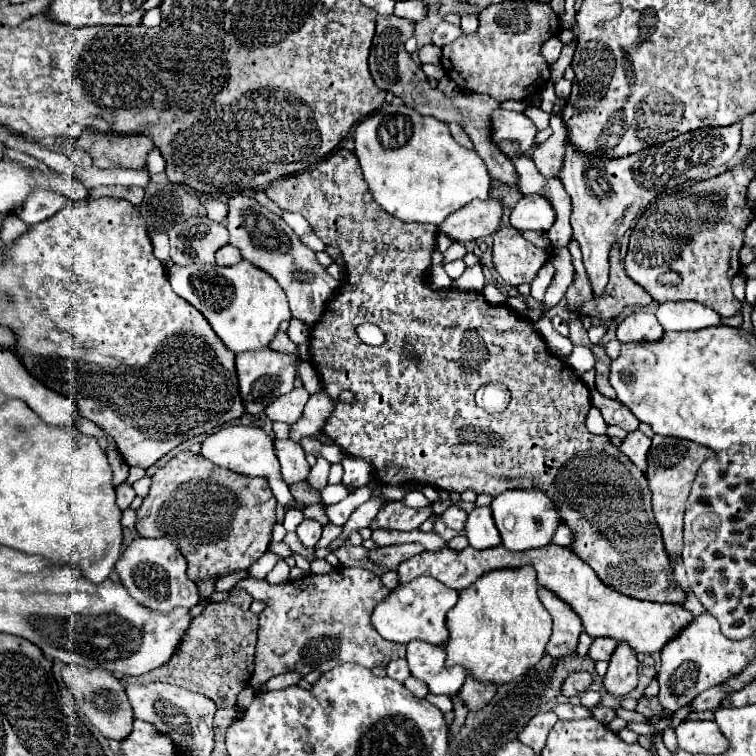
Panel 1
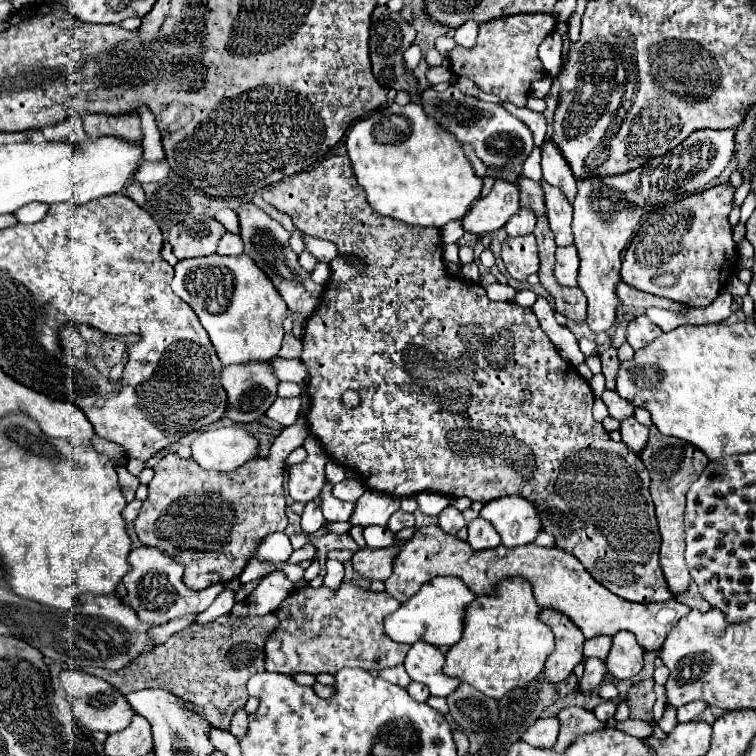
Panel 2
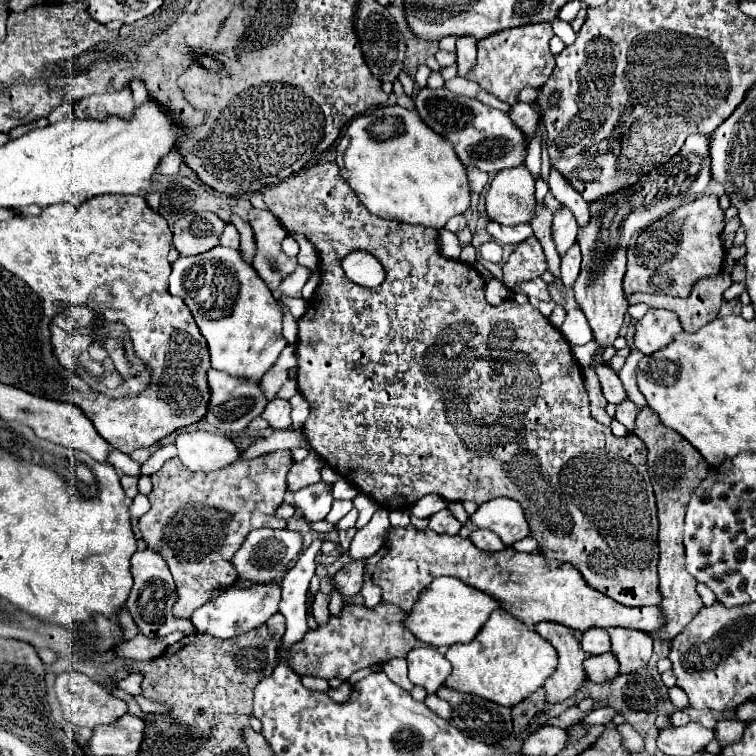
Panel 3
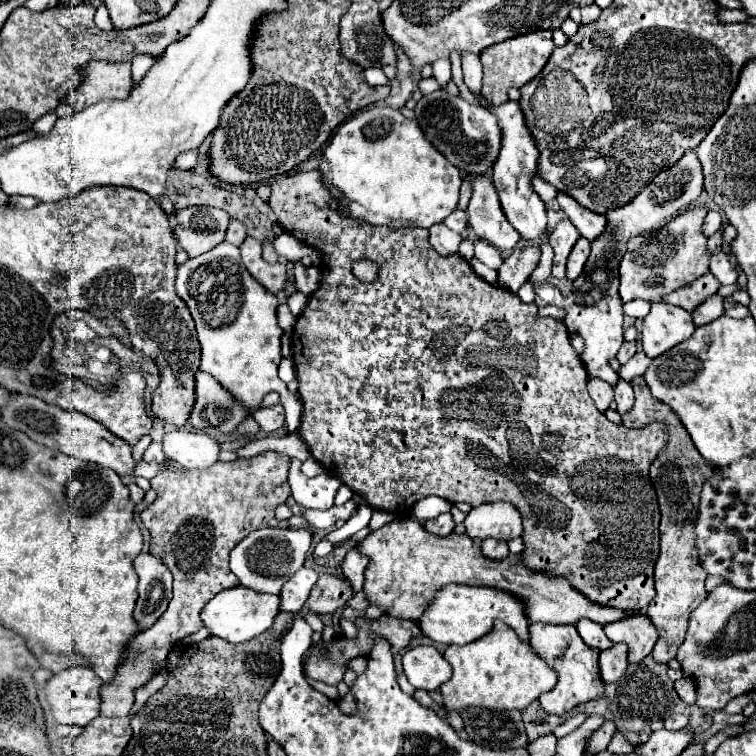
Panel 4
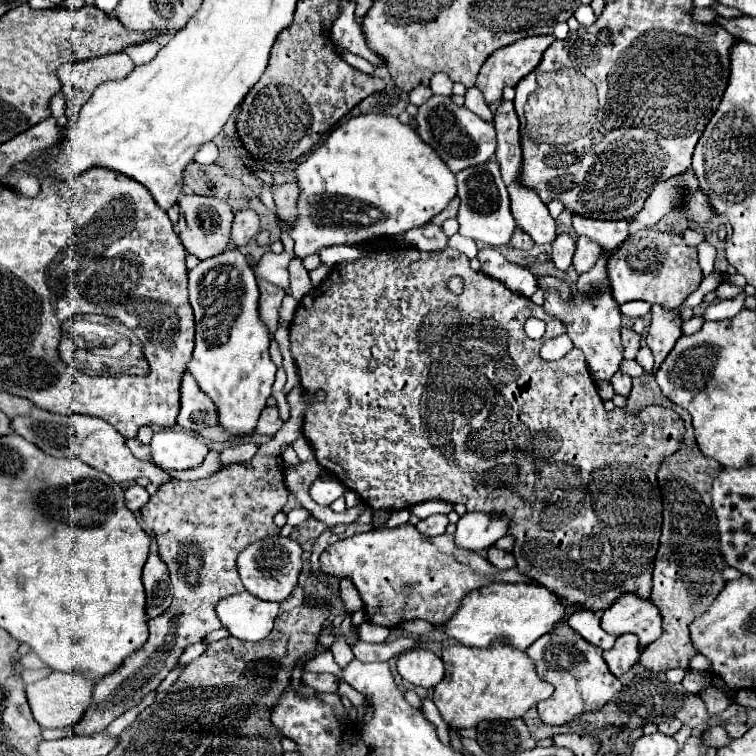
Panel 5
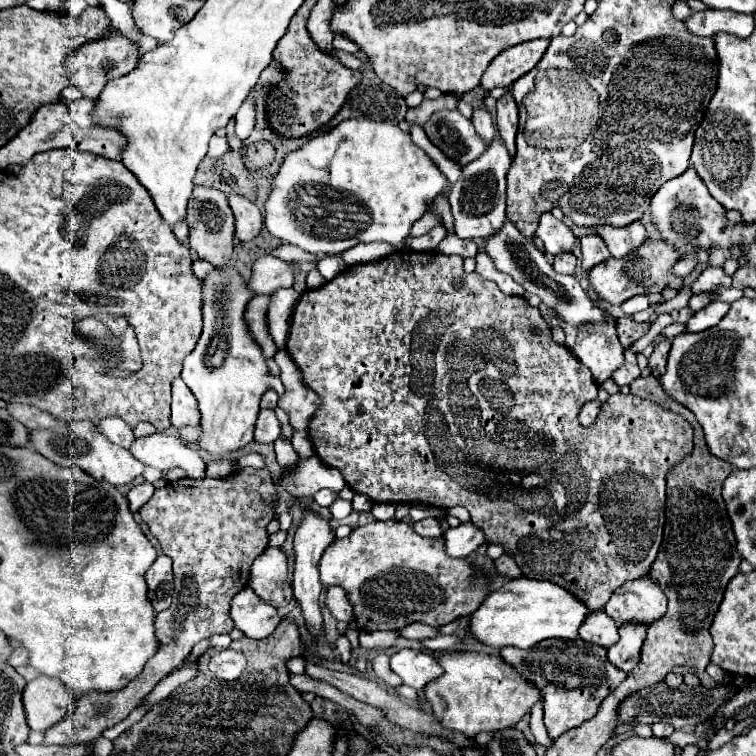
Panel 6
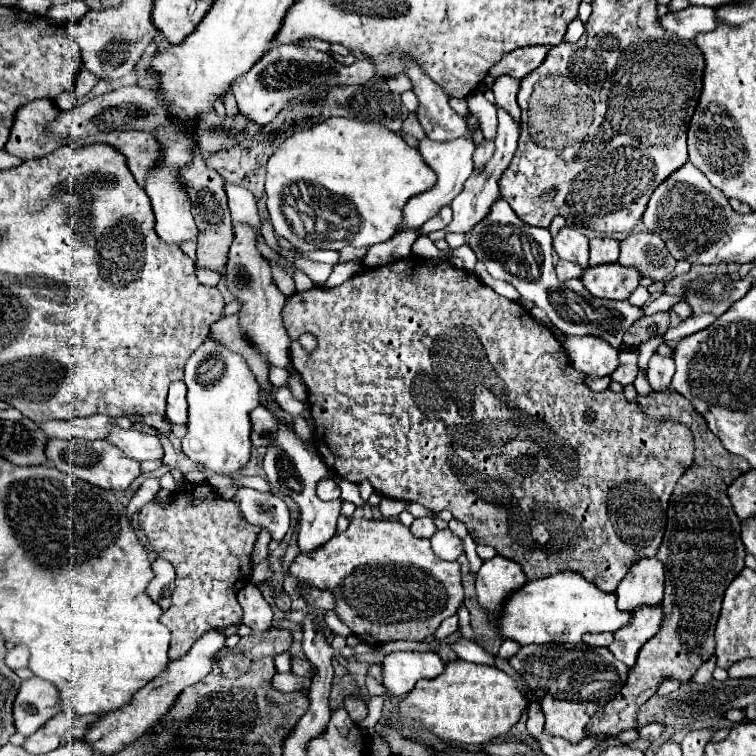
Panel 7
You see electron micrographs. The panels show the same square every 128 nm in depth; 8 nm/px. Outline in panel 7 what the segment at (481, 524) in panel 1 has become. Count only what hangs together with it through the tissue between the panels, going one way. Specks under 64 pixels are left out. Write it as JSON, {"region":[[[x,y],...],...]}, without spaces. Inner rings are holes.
{"region":[[[494,556],[492,560],[486,560],[482,564],[480,572],[476,574],[476,594],[480,606],[492,616],[490,622],[494,628],[498,626],[506,600],[526,582],[528,578],[524,576],[520,564],[516,564],[514,560]]]}

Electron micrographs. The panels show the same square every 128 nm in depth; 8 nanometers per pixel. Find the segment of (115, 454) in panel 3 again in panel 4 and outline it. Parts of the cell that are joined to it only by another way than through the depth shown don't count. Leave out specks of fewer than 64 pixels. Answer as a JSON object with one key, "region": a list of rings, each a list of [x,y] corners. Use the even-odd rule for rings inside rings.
{"region":[[[138,462],[138,466],[136,466],[136,472],[134,472],[134,476],[144,476],[144,478],[148,478],[148,480],[152,480],[156,474],[160,474],[164,468],[168,466],[168,462],[160,462],[160,464],[146,464],[146,462]]]}

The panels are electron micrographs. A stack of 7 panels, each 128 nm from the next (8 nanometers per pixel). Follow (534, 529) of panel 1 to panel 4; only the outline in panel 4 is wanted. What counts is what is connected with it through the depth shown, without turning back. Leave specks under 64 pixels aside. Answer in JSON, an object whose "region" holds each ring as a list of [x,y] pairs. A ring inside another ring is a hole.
{"region":[[[490,502],[472,508],[464,520],[466,534],[480,542],[484,538],[510,540],[522,534],[520,512],[506,502]]]}

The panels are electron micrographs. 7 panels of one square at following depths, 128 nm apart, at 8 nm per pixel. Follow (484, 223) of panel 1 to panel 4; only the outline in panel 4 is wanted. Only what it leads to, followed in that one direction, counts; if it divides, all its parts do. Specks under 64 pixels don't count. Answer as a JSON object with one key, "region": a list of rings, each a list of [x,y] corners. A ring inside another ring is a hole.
{"region":[[[504,102],[500,106],[485,107],[488,112],[492,112],[498,118],[498,126],[502,132],[502,146],[500,154],[492,166],[492,180],[500,192],[500,204],[504,208],[504,214],[508,222],[522,234],[524,240],[538,240],[546,234],[546,224],[548,224],[548,214],[546,206],[532,188],[532,178],[536,172],[536,146],[532,144],[532,136],[524,124],[522,110],[518,102]]]}

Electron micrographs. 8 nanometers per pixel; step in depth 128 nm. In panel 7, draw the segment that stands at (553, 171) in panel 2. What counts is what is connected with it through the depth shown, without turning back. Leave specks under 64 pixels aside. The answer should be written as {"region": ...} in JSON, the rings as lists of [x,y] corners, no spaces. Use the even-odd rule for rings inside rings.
{"region":[[[640,232],[620,242],[618,264],[638,270],[642,278],[664,282],[666,274],[674,270],[676,260],[656,234]]]}

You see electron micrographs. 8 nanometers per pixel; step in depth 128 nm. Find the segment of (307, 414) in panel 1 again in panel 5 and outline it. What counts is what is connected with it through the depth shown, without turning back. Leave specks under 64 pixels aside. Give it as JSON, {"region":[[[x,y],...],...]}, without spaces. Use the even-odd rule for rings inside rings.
{"region":[[[302,384],[294,386],[288,392],[290,420],[276,432],[276,436],[258,448],[256,456],[242,464],[230,464],[216,474],[184,482],[170,480],[162,484],[148,504],[140,510],[144,524],[156,534],[160,558],[170,570],[170,580],[174,586],[174,600],[170,608],[148,620],[150,638],[130,660],[124,660],[120,672],[104,676],[98,680],[92,690],[92,702],[86,708],[82,720],[66,730],[68,736],[80,734],[90,736],[108,728],[126,710],[138,706],[146,694],[156,690],[156,686],[166,678],[166,674],[178,664],[182,652],[194,642],[202,642],[210,632],[220,630],[222,622],[216,614],[216,606],[222,598],[244,592],[244,584],[238,576],[236,558],[238,554],[258,542],[272,536],[278,536],[278,530],[272,522],[274,514],[282,510],[288,498],[288,490],[280,472],[280,450],[288,440],[296,440],[302,434],[304,412],[312,402],[322,402],[324,392],[310,394]]]}

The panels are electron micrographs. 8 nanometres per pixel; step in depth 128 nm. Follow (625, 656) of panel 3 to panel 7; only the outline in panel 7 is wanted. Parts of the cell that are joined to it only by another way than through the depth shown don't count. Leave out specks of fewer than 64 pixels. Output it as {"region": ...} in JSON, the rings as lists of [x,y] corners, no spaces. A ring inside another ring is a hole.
{"region":[[[658,558],[638,560],[616,588],[618,604],[636,610],[640,604],[660,604],[664,592],[664,564]]]}

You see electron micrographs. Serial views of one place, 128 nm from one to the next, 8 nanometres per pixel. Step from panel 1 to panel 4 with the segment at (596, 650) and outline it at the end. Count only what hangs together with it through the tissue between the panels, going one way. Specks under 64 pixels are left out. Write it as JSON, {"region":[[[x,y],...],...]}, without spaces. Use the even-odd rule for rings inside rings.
{"region":[[[582,618],[582,620],[578,620],[576,628],[578,628],[580,638],[582,638],[590,648],[606,650],[606,648],[610,648],[610,646],[612,646],[612,642],[604,636],[602,624],[596,624],[596,622],[588,620],[588,618]]]}

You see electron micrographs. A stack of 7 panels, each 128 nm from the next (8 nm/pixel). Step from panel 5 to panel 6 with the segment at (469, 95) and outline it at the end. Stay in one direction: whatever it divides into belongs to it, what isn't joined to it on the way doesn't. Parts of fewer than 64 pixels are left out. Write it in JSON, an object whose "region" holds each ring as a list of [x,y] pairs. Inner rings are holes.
{"region":[[[474,112],[472,122],[474,122],[474,128],[476,128],[478,136],[480,136],[484,142],[492,142],[492,140],[494,140],[496,130],[494,130],[494,126],[492,126],[492,120],[490,120],[490,114],[488,114],[488,112]]]}

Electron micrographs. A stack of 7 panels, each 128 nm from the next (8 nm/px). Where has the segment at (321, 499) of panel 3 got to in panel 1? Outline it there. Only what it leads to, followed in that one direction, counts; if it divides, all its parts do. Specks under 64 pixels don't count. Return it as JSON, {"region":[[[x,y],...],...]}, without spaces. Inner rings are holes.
{"region":[[[304,518],[304,520],[300,522],[300,526],[296,528],[296,534],[298,534],[298,538],[302,540],[304,546],[314,548],[314,544],[316,544],[316,542],[320,540],[320,536],[322,536],[322,524],[316,522],[316,520],[312,520],[312,518]]]}

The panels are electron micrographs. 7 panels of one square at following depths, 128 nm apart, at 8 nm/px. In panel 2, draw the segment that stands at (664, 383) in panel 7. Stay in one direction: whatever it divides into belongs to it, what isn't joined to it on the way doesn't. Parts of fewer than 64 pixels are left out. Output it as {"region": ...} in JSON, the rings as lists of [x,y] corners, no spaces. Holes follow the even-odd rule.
{"region":[[[636,316],[628,324],[626,340],[634,350],[642,350],[648,344],[652,344],[660,334],[662,334],[662,328],[656,326],[652,320],[648,320],[648,316]]]}

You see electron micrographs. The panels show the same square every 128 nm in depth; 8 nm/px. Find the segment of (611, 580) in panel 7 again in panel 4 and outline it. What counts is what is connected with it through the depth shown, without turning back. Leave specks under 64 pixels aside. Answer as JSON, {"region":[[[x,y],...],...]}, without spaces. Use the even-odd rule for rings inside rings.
{"region":[[[312,170],[312,172],[296,172],[296,174],[284,174],[284,176],[278,176],[274,182],[272,182],[272,194],[270,194],[270,206],[274,210],[274,214],[278,216],[278,224],[288,232],[292,234],[294,238],[306,242],[308,246],[314,246],[320,254],[322,254],[322,282],[320,282],[320,288],[310,294],[308,298],[308,306],[306,310],[296,318],[296,324],[294,324],[294,332],[292,332],[292,358],[294,358],[294,366],[296,366],[296,378],[298,378],[298,394],[300,394],[300,400],[302,400],[302,406],[304,406],[304,416],[302,416],[302,426],[298,430],[298,434],[302,436],[302,440],[306,440],[306,444],[310,446],[310,452],[312,456],[324,466],[324,470],[330,474],[330,476],[336,476],[338,480],[342,480],[354,494],[362,496],[372,508],[376,510],[384,510],[384,512],[392,512],[392,514],[406,514],[412,510],[412,506],[426,498],[426,496],[440,496],[440,498],[446,498],[450,504],[458,504],[458,502],[464,502],[468,500],[466,504],[470,504],[472,508],[480,506],[480,504],[486,504],[486,502],[496,502],[496,500],[506,500],[510,504],[516,506],[516,510],[520,510],[522,514],[522,522],[524,522],[524,532],[522,532],[522,540],[524,540],[524,550],[520,554],[522,558],[522,564],[534,572],[540,572],[544,576],[550,576],[550,578],[566,578],[572,588],[576,588],[580,594],[588,596],[588,600],[596,602],[596,604],[604,604],[604,606],[610,606],[610,608],[618,608],[618,610],[644,610],[650,600],[654,598],[654,562],[656,562],[656,556],[658,556],[658,526],[660,526],[660,510],[658,510],[658,500],[656,500],[656,492],[652,488],[652,482],[650,482],[650,476],[648,476],[648,470],[650,470],[650,464],[656,460],[656,456],[664,450],[664,446],[668,444],[668,426],[662,424],[662,422],[650,422],[646,424],[644,428],[626,428],[622,424],[614,424],[610,422],[592,402],[588,390],[586,390],[586,382],[588,382],[588,374],[586,374],[586,368],[580,360],[580,354],[572,348],[570,340],[568,340],[568,328],[562,320],[556,320],[556,318],[538,318],[538,306],[536,304],[526,304],[522,302],[516,294],[508,292],[506,288],[500,288],[500,286],[492,286],[488,284],[484,278],[480,278],[478,274],[474,274],[474,270],[470,268],[470,264],[460,256],[460,254],[452,254],[452,256],[440,256],[428,242],[428,230],[424,228],[392,228],[392,226],[372,226],[372,224],[364,224],[362,220],[352,220],[352,218],[346,218],[342,216],[340,212],[336,212],[336,202],[330,198],[328,190],[324,188],[324,184],[320,182],[320,172],[318,170]],[[358,260],[370,260],[378,266],[378,278],[374,282],[362,282],[354,276],[352,272],[352,266],[354,262]]]}

